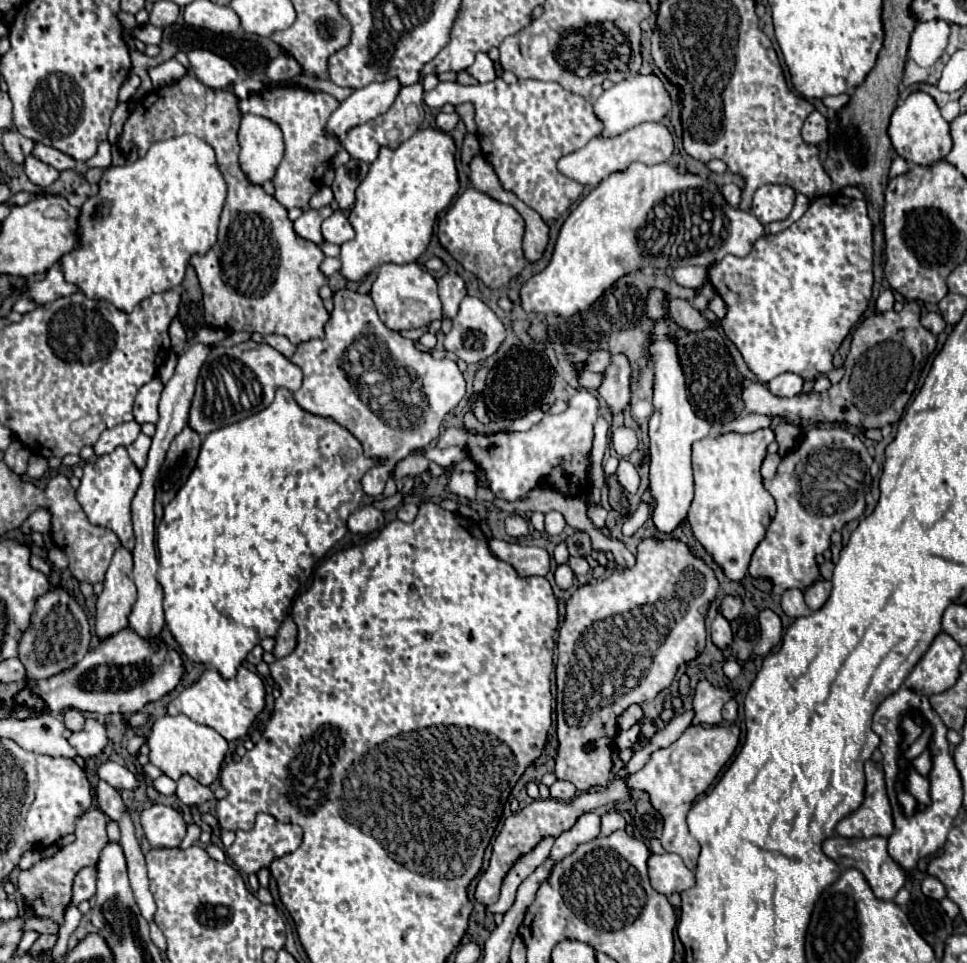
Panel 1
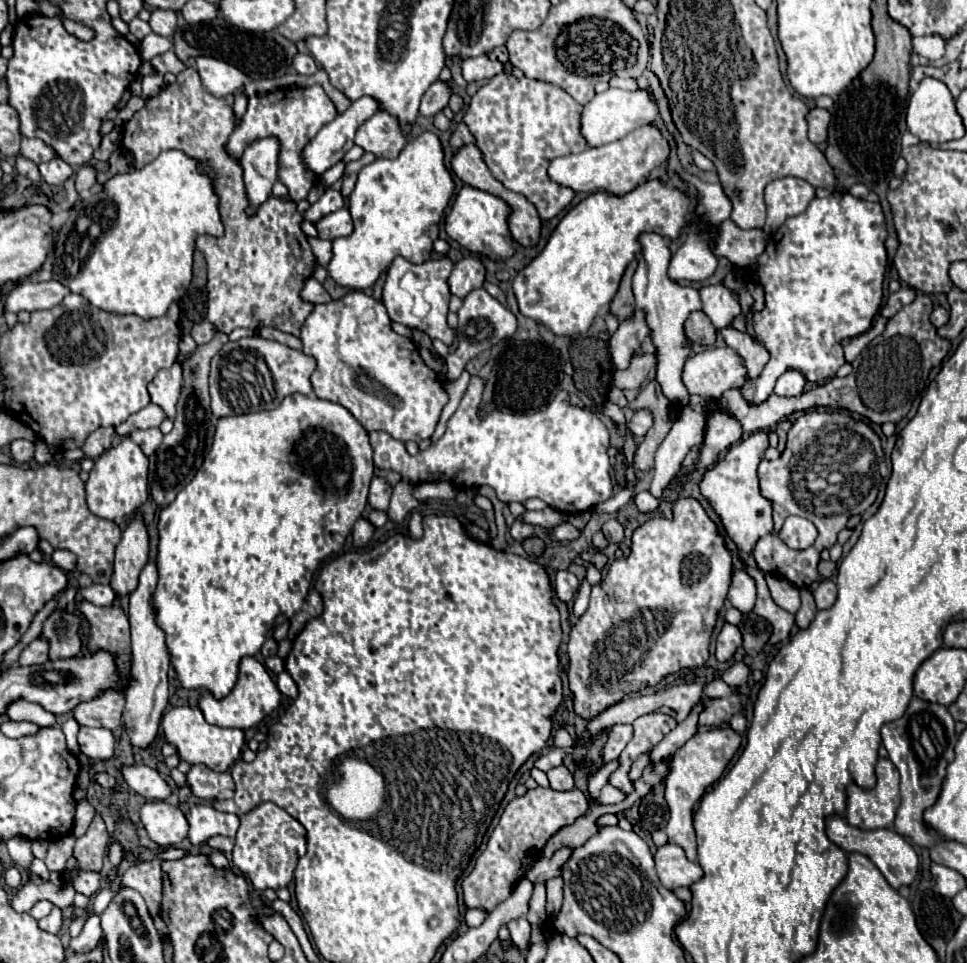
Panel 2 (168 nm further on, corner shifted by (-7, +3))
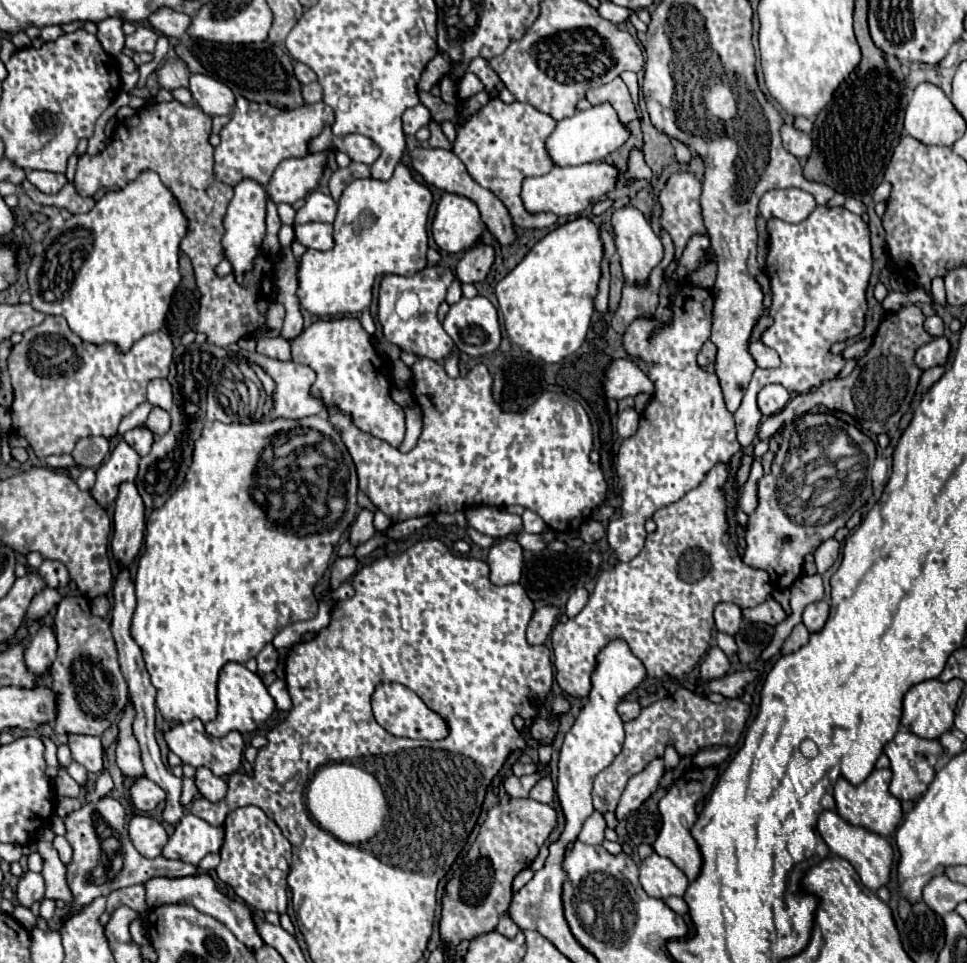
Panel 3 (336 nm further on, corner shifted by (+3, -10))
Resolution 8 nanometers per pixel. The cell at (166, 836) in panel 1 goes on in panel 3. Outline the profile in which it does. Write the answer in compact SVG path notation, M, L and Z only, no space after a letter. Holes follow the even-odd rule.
M134 815L128 823L128 833L130 841L144 857L158 857L162 853L162 847L168 843L164 827L152 817Z

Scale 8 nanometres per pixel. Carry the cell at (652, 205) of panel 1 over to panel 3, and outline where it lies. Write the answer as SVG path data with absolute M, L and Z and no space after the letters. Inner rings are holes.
M586 217L558 227L538 241L496 285L499 311L510 341L544 363L558 363L572 355L582 345L590 327L600 259L602 241L598 227Z

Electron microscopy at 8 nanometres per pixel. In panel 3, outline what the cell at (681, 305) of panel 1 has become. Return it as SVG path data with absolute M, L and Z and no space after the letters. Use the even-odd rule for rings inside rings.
M706 341L702 351L698 353L698 365L710 367L710 365L714 365L714 359L716 359L716 345L712 341Z

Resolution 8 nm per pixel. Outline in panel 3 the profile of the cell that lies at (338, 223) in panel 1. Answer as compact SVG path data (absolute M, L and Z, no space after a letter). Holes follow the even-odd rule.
M304 223L304 225L296 225L294 231L296 231L296 239L308 249L328 251L334 247L330 223Z

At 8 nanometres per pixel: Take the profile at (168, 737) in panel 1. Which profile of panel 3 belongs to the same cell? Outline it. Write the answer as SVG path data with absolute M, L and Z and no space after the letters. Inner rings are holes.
M192 719L188 723L180 723L174 729L170 729L166 733L166 743L168 743L170 751L174 751L184 763L194 765L194 767L208 767L214 775L220 775L220 777L226 777L226 775L234 773L240 767L242 751L244 751L242 733L232 731L226 737L222 737L222 739L210 737L208 731L204 729L204 723L200 719Z

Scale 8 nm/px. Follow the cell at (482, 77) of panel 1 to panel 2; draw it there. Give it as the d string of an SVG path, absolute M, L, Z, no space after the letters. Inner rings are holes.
M482 54L482 56L476 56L476 58L466 58L462 62L462 72L464 72L466 82L484 80L484 78L492 78L492 76L500 74L502 64L498 60L490 60L490 56Z

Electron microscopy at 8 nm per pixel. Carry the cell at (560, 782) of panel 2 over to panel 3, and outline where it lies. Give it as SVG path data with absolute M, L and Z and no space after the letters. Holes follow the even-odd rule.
M542 777L530 791L530 799L540 803L550 803L554 799L554 785L550 777Z

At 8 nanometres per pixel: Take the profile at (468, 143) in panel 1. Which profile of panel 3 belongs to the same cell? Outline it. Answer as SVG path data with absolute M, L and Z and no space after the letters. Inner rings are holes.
M430 121L430 123L428 123L428 127L430 127L430 139L428 139L430 147L452 149L452 143L450 143L450 141L446 139L446 135L442 133L442 129L440 129L440 123L436 123L436 121Z

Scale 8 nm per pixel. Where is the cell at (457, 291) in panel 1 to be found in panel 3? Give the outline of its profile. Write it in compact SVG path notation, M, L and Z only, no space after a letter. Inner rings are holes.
M478 243L476 247L468 249L464 257L458 261L456 277L462 283L484 281L492 265L494 265L494 247L486 243Z

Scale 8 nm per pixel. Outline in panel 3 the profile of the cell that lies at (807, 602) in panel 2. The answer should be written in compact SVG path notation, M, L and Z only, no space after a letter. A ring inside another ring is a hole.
M798 623L798 625L792 629L790 637L784 641L784 645L782 645L782 653L794 653L796 649L804 647L804 645L808 643L808 637L810 637L808 629L806 629L802 623Z

